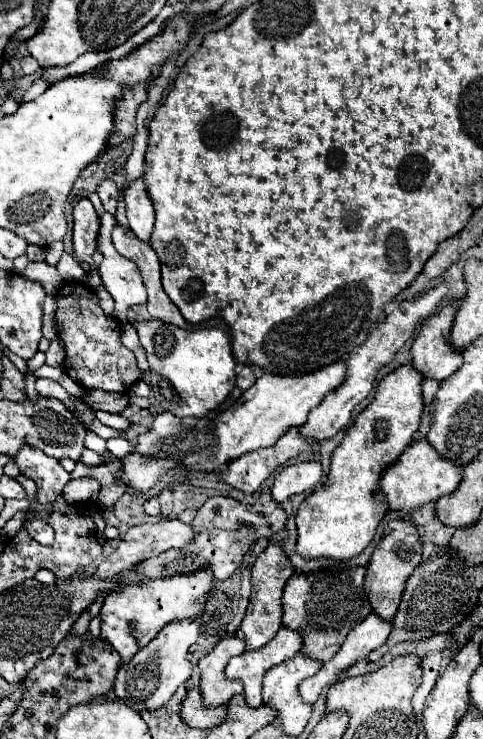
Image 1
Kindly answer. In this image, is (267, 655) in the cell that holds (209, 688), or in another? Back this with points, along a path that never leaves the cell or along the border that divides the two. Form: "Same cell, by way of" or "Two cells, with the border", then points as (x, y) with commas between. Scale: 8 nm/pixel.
Two cells, with the border (242, 693), (243, 685), (241, 685), (241, 682), (229, 681), (225, 677), (224, 670), (226, 669), (228, 662), (234, 656), (239, 656), (244, 652)

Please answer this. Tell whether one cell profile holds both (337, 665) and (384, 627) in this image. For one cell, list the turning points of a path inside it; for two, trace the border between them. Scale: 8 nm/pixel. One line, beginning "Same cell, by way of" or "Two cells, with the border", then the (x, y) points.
Same cell, by way of (360, 644)

